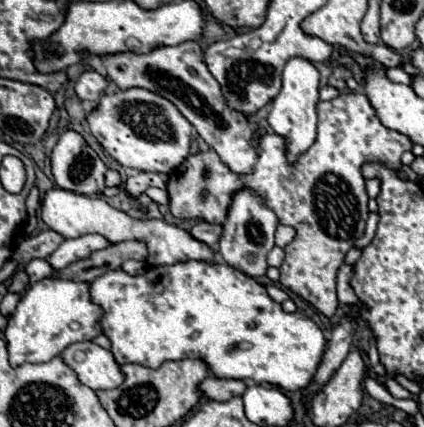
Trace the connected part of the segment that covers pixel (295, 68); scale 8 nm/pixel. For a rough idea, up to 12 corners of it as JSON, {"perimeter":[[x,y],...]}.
{"perimeter":[[303,57],[283,69],[269,125],[295,163],[317,137],[319,71]]}

